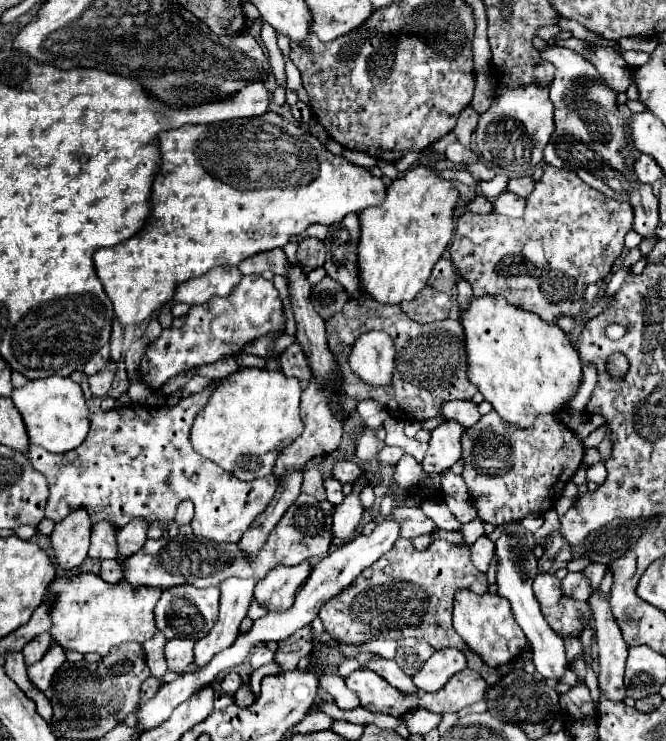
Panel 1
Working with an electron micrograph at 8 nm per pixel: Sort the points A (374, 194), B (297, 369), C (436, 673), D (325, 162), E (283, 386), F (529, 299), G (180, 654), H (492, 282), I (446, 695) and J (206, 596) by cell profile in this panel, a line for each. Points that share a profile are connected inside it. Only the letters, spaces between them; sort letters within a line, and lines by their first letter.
A D
B
C
E
F H
G
I
J

